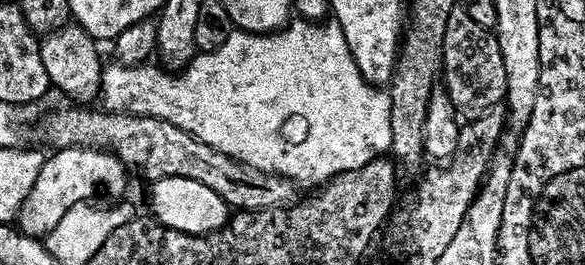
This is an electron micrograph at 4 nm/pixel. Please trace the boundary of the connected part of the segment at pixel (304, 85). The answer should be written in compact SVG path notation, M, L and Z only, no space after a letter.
M302 20L288 21L282 30L276 30L269 34L253 34L250 30L232 29L228 33L225 44L208 54L196 53L195 57L187 63L180 78L170 78L166 69L143 70L142 65L126 66L120 62L106 63L100 82L99 100L102 100L102 109L107 113L148 115L150 118L169 120L177 124L185 132L189 132L197 140L217 148L217 152L225 152L225 156L235 158L244 166L265 172L266 174L279 174L282 178L289 178L302 184L306 178L319 178L326 180L335 177L336 174L346 170L360 170L365 164L369 164L377 156L383 156L391 149L391 95L386 89L365 81L353 56L349 50L349 44L345 42L345 36L341 32L339 23L334 20L318 22L305 22Z

